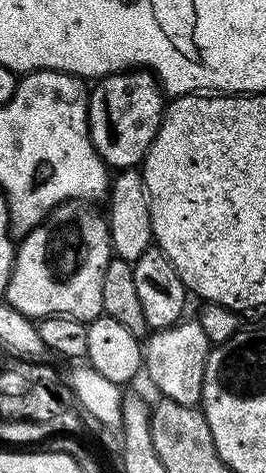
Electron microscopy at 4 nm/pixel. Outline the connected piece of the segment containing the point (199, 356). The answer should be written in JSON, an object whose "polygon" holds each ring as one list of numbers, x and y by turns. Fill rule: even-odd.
{"polygon":[[183,319,178,324,167,329,153,330,145,338,142,350,142,363,145,376,150,376,150,381,159,389,161,396,168,401,197,406,202,399,202,384,204,383,204,367,208,363,208,355,212,348,212,342,208,335,204,335,204,327,196,319]]}

